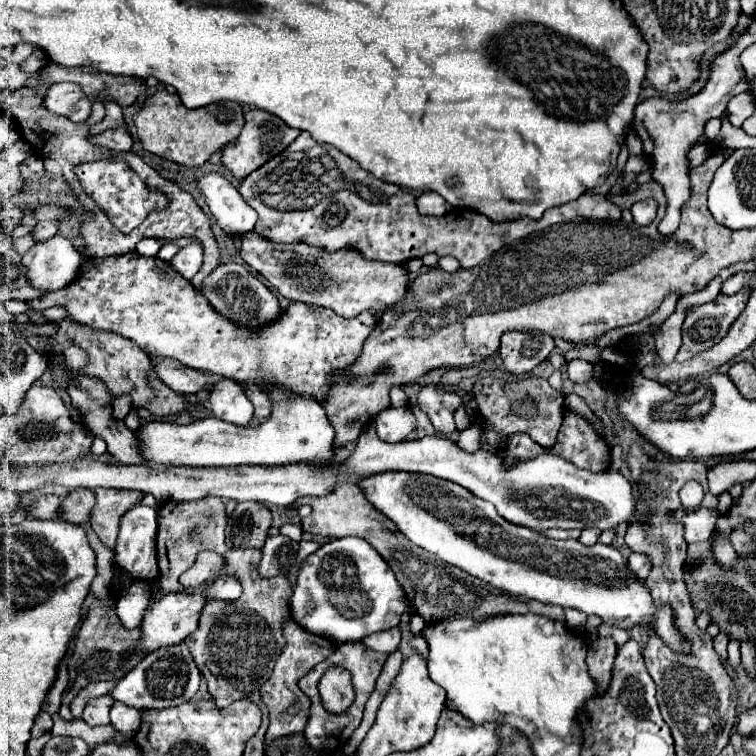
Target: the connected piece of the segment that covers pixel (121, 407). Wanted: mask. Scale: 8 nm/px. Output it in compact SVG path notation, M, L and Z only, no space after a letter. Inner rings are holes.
M119 396L119 398L115 398L115 402L113 402L113 418L123 420L123 418L127 416L129 408L131 408L131 398L129 398L129 396L123 396L123 398Z

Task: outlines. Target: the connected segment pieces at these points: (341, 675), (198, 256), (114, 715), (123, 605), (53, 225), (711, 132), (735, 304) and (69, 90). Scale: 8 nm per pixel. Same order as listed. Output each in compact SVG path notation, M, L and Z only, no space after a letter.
M339 666L329 667L319 682L319 693L328 712L345 712L355 700L350 672Z
M193 242L193 244L181 248L181 250L173 256L173 260L171 260L171 266L173 266L183 278L187 278L187 280L191 280L191 278L199 272L201 264L203 264L203 246L201 246L199 242Z
M115 702L110 710L110 723L127 738L133 738L141 724L141 712L125 706L123 702Z
M135 582L119 600L117 600L117 614L125 628L135 628L141 624L143 612L151 600L151 592L147 582Z
M45 220L45 222L37 222L35 228L31 230L33 234L33 240L35 242L45 242L49 238L53 238L57 234L57 220Z
M712 118L705 125L704 135L709 139L709 144L713 145L722 125L721 118Z
M743 288L733 296L717 296L713 302L691 308L683 322L683 344L675 360L691 360L695 354L721 342L729 326L743 312L749 294L751 288Z
M71 82L51 86L43 98L43 106L49 112L65 116L71 122L85 122L87 116L91 114L91 104L93 102L83 96L81 88Z

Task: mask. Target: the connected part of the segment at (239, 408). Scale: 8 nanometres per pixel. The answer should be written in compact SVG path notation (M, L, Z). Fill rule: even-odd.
M221 380L219 384L213 386L209 394L209 404L211 412L215 418L237 424L237 426L247 426L249 420L253 418L253 404L245 396L245 392L237 386L237 382Z

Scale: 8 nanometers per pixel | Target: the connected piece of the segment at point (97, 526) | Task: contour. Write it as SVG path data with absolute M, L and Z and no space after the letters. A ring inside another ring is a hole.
M99 488L95 490L97 502L91 510L91 526L95 530L95 534L99 536L99 540L113 550L115 542L117 542L117 526L121 516L133 506L137 504L143 494L137 490L113 490L113 488Z

